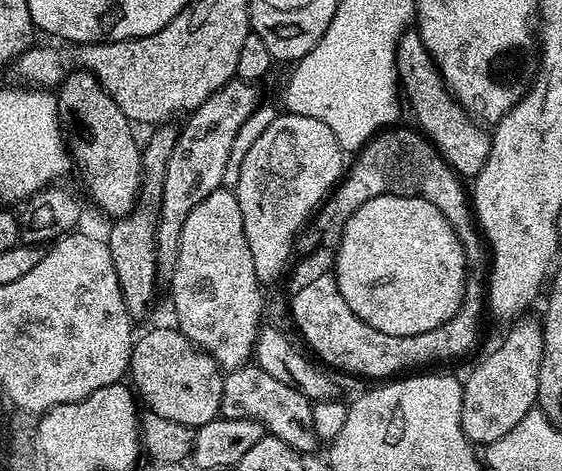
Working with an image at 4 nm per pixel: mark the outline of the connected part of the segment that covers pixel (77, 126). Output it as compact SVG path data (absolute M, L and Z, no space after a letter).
M80 68L70 74L56 87L57 115L61 121L61 129L67 139L72 165L81 173L85 186L97 197L97 202L107 214L114 219L130 214L141 192L141 146L133 139L134 123L119 109L119 104L107 96L103 84L91 73Z

